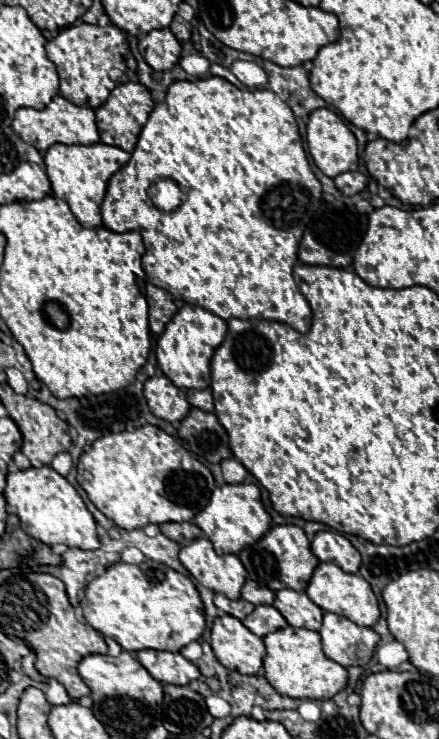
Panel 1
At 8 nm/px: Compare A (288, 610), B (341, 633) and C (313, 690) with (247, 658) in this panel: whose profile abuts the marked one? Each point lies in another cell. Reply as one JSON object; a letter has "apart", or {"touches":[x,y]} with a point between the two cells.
{"A":"apart","B":"apart","C":{"touches":[264,656]}}

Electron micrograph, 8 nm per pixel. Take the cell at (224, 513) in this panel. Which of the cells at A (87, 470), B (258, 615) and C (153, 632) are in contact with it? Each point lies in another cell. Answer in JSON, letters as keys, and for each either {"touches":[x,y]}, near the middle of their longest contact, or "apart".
{"A":{"touches":[206,504]},"B":"apart","C":"apart"}

